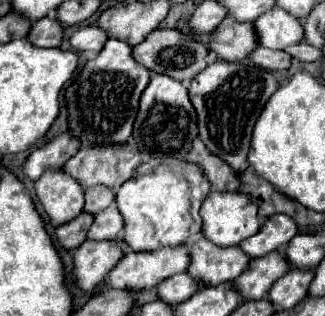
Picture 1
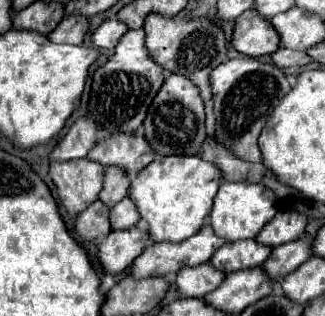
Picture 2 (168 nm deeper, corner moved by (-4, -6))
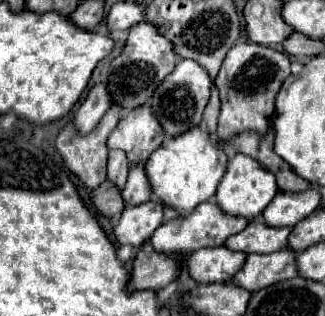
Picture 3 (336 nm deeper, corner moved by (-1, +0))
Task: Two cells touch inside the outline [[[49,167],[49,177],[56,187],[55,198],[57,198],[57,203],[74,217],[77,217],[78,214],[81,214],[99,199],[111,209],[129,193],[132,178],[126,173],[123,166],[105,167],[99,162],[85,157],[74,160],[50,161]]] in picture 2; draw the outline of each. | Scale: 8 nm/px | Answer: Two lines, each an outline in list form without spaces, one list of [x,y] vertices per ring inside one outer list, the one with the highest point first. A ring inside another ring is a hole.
[[[87,157],[50,161],[49,177],[54,183],[60,207],[77,217],[99,200],[106,167]]]
[[[123,166],[106,167],[103,187],[99,195],[100,201],[105,202],[110,209],[116,206],[120,200],[123,200],[128,195],[131,179]]]

